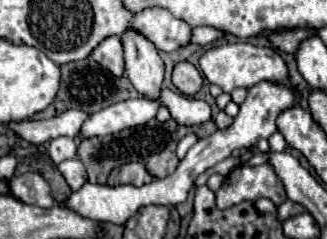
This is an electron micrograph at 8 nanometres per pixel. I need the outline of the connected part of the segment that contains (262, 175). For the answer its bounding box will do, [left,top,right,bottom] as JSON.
[215,164,287,208]

